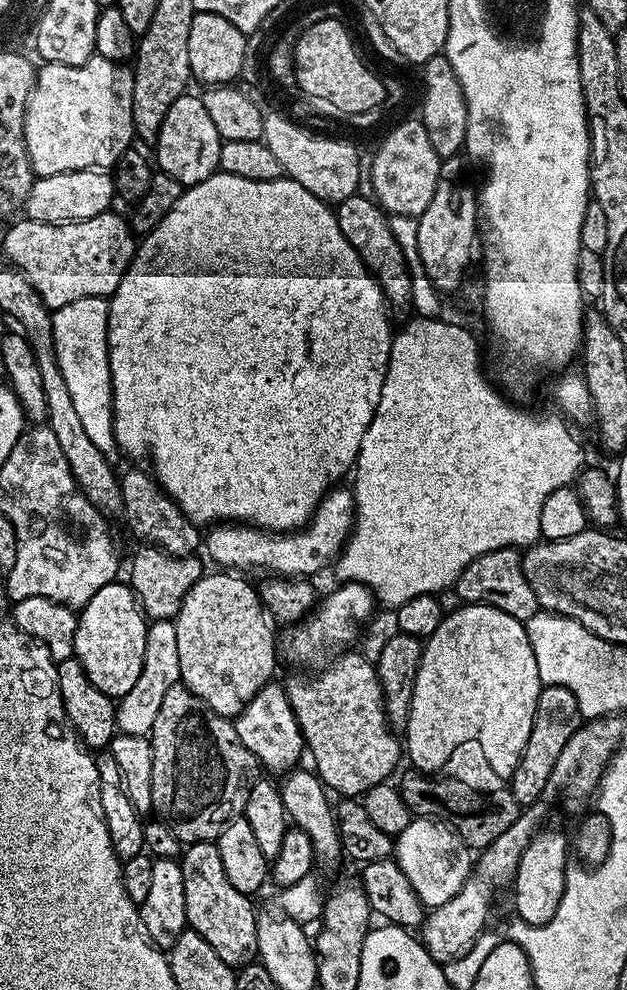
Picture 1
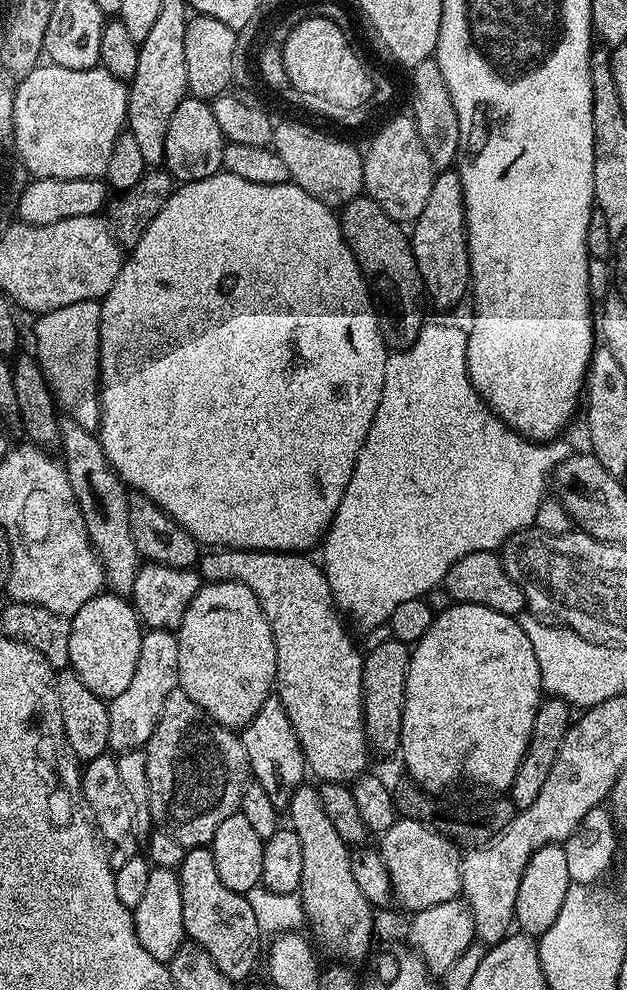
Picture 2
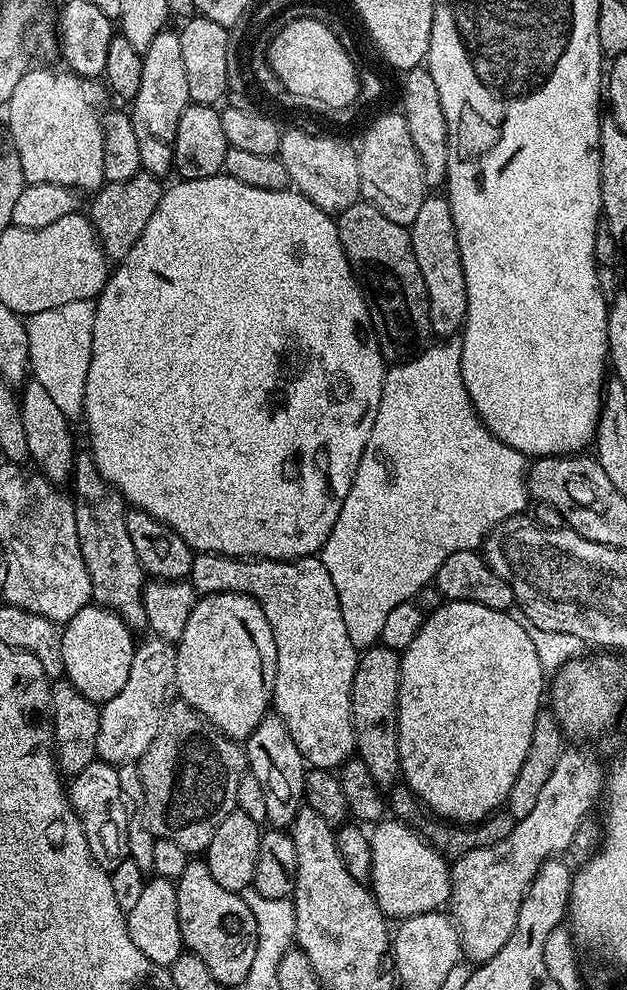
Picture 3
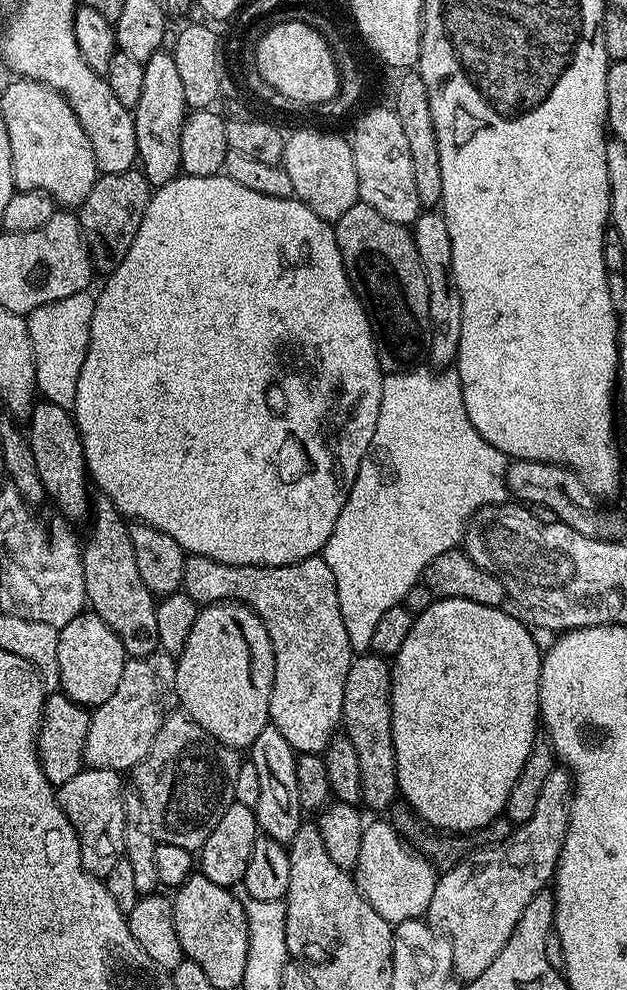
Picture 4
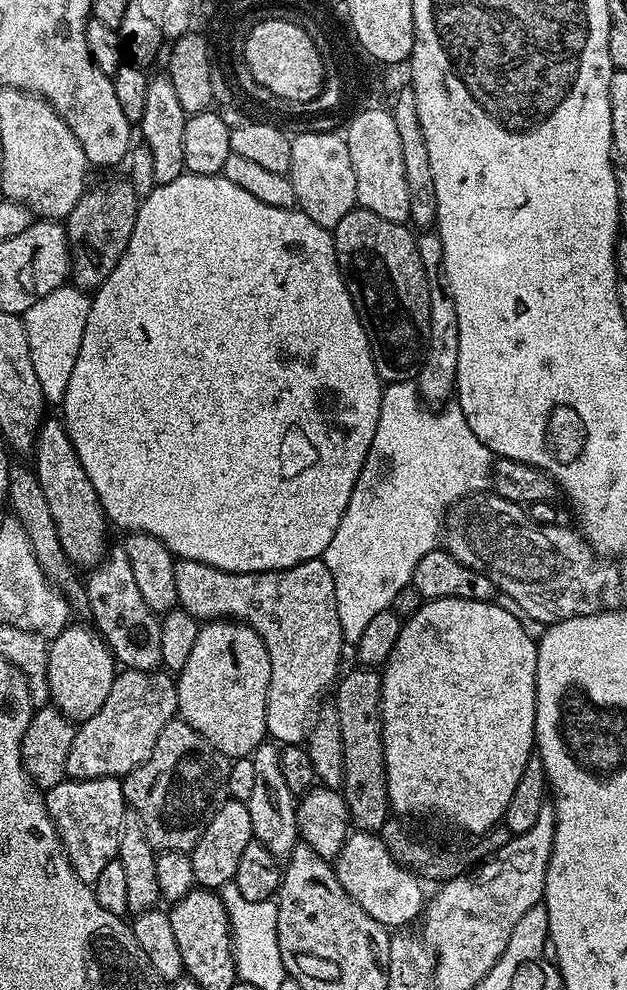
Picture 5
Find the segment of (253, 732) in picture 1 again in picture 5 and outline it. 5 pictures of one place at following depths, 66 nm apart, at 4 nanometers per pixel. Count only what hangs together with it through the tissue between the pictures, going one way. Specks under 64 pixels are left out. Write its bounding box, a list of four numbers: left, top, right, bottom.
[246,743,298,861]

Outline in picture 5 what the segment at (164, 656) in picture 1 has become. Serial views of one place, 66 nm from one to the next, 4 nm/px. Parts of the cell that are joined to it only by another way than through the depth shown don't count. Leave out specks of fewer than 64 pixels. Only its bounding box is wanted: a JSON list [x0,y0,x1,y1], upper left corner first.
[66,668,177,780]

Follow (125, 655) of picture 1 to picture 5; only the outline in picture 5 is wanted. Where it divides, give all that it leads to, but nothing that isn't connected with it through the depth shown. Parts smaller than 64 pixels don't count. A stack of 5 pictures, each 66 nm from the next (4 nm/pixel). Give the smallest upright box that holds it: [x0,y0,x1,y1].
[48,623,118,722]

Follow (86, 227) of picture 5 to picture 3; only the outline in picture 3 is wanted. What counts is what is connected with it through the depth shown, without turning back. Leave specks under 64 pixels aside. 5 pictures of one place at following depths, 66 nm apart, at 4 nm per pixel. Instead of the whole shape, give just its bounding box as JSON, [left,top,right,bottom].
[90,171,166,262]

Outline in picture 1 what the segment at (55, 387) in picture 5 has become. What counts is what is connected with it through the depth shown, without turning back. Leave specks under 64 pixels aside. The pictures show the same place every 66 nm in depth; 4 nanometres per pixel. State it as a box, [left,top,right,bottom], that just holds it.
[52,296,117,454]

